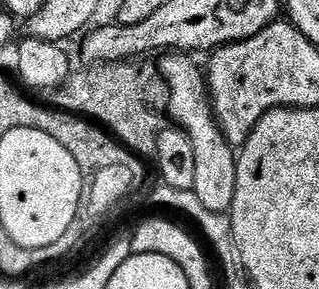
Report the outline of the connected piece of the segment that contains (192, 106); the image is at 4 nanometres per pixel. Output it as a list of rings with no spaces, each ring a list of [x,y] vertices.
[[[165,55],[161,61],[161,73],[169,84],[169,113],[173,116],[172,124],[181,129],[191,139],[191,147],[195,147],[195,187],[193,193],[199,195],[203,207],[216,213],[228,214],[231,203],[235,199],[235,175],[237,174],[237,153],[234,146],[221,134],[217,125],[217,116],[213,113],[213,103],[209,100],[206,78],[188,61],[185,55]]]

